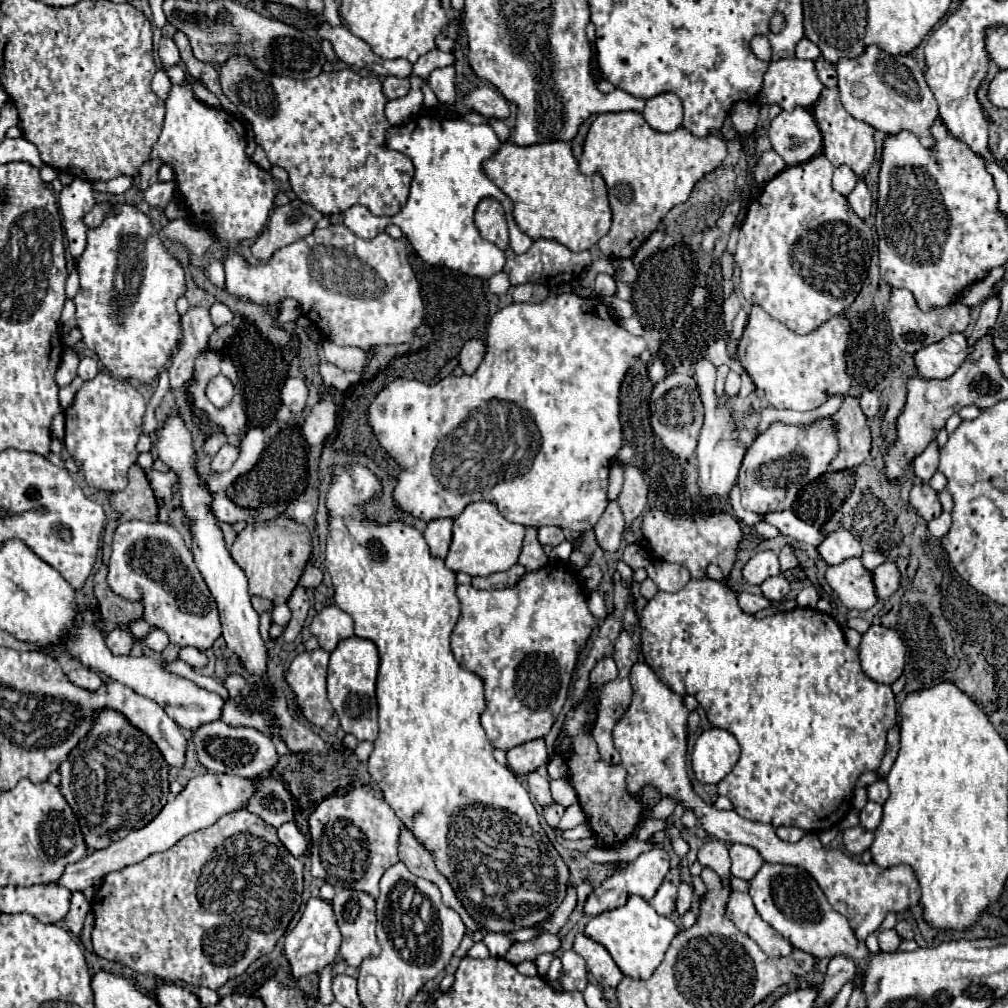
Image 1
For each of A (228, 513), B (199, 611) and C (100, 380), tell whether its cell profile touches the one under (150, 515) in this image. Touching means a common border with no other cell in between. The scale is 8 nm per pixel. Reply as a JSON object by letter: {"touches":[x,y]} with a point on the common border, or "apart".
{"A":"apart","B":{"touches":[139,520]},"C":{"touches":[127,480]}}

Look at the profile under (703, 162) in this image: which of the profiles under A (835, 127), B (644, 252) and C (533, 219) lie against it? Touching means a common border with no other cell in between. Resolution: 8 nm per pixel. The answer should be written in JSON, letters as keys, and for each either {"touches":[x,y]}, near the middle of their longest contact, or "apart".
{"A":"apart","B":{"touches":[645,241]},"C":{"touches":[606,193]}}

